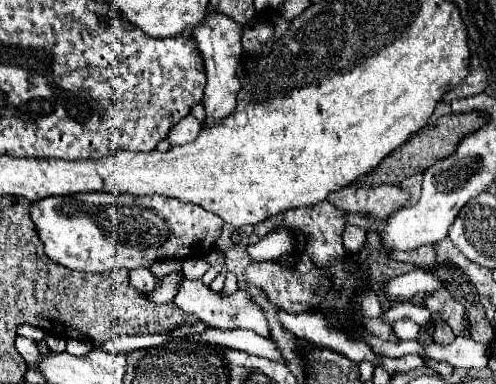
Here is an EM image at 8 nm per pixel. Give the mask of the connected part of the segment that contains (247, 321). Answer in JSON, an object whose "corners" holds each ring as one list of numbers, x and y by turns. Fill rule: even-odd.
{"corners":[[182,279,178,283,178,293,174,295,174,305,180,307,184,313,198,317,200,321,208,323,210,327,216,329,252,329,256,333,260,333,262,337,268,337,268,323,266,317,260,313,260,309,250,301,246,291,236,291,228,297,220,297,218,293,214,293,210,287,206,287,200,279,198,281,190,281,190,279]]}

